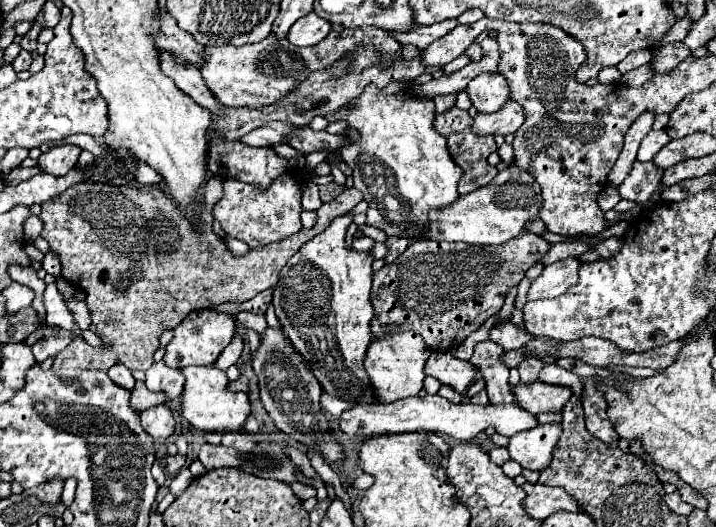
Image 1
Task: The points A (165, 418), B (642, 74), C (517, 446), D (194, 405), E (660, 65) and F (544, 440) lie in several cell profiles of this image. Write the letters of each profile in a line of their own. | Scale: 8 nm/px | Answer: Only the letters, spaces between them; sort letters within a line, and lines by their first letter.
A
B
C F
D
E

